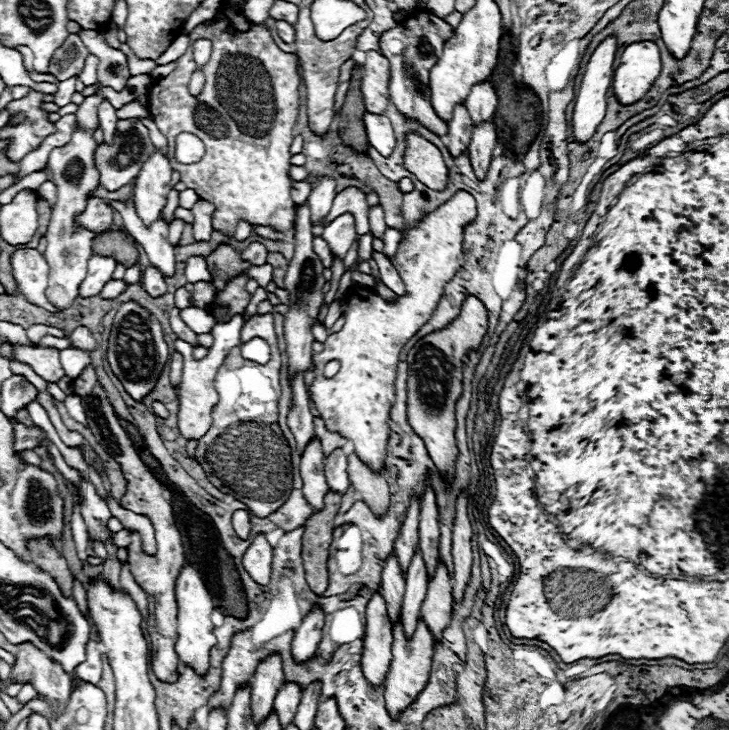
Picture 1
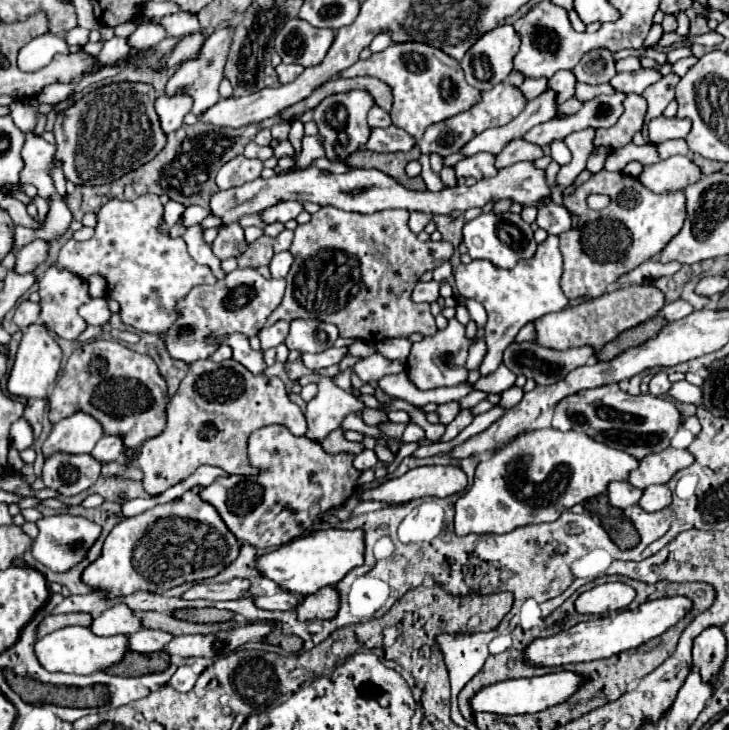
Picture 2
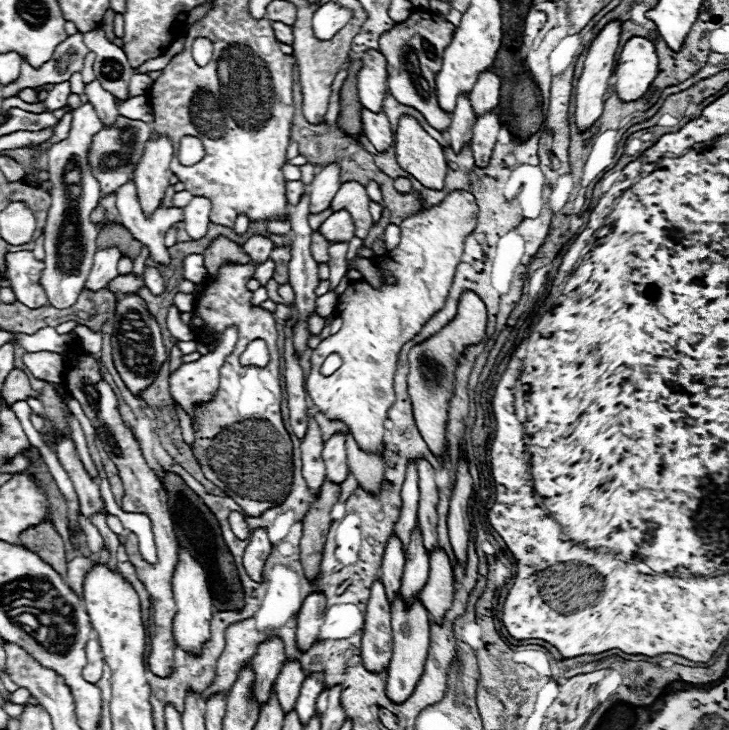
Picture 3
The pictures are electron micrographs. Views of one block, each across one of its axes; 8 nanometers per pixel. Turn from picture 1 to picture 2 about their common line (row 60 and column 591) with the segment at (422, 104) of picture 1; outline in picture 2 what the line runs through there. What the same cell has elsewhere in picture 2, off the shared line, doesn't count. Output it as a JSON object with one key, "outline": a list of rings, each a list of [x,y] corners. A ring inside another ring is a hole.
{"outline":[[[618,384],[598,386],[586,392],[578,392],[558,402],[554,408],[554,424],[556,430],[576,430],[586,432],[598,442],[604,442],[610,448],[618,448],[642,460],[652,452],[662,452],[670,446],[670,438],[676,434],[680,426],[680,412],[676,406],[664,398],[656,398],[650,394],[630,396],[618,388]]]}

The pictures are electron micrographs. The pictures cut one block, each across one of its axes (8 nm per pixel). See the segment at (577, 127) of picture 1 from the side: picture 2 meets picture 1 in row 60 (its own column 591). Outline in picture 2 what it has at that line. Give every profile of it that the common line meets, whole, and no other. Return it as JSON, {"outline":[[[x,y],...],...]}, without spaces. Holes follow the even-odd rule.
{"outline":[[[606,582],[598,584],[592,590],[582,592],[574,608],[582,614],[610,614],[626,608],[634,600],[636,592],[624,582]]]}

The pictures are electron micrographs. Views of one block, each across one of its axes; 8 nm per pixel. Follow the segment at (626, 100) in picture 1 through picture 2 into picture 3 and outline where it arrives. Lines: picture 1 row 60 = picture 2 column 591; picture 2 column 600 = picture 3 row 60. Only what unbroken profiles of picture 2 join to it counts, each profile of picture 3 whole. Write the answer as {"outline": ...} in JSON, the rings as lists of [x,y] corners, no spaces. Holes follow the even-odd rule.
{"outline":[[[632,36],[616,62],[614,88],[622,102],[632,102],[644,96],[658,76],[658,54],[654,42],[642,36]]]}

